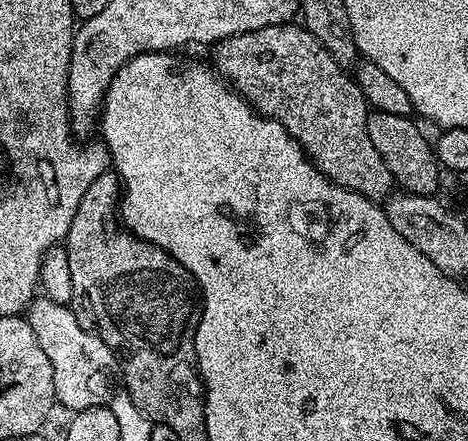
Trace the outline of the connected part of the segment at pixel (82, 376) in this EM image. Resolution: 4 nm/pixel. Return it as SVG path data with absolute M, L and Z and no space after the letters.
M47 298L35 299L29 305L28 319L40 342L40 350L52 362L55 401L74 412L103 407L116 388L116 361L114 352L104 346L97 332L84 330L70 307Z

